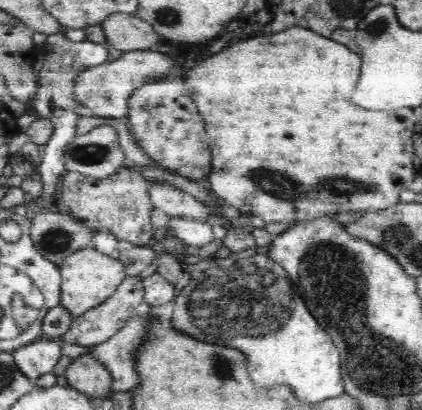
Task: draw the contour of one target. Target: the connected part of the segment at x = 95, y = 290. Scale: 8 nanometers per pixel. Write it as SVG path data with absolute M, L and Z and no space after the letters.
M92 246L77 250L59 266L61 286L59 287L59 300L67 312L74 317L82 316L87 310L101 305L114 294L118 285L128 277L124 264L118 259L112 259L102 254Z

